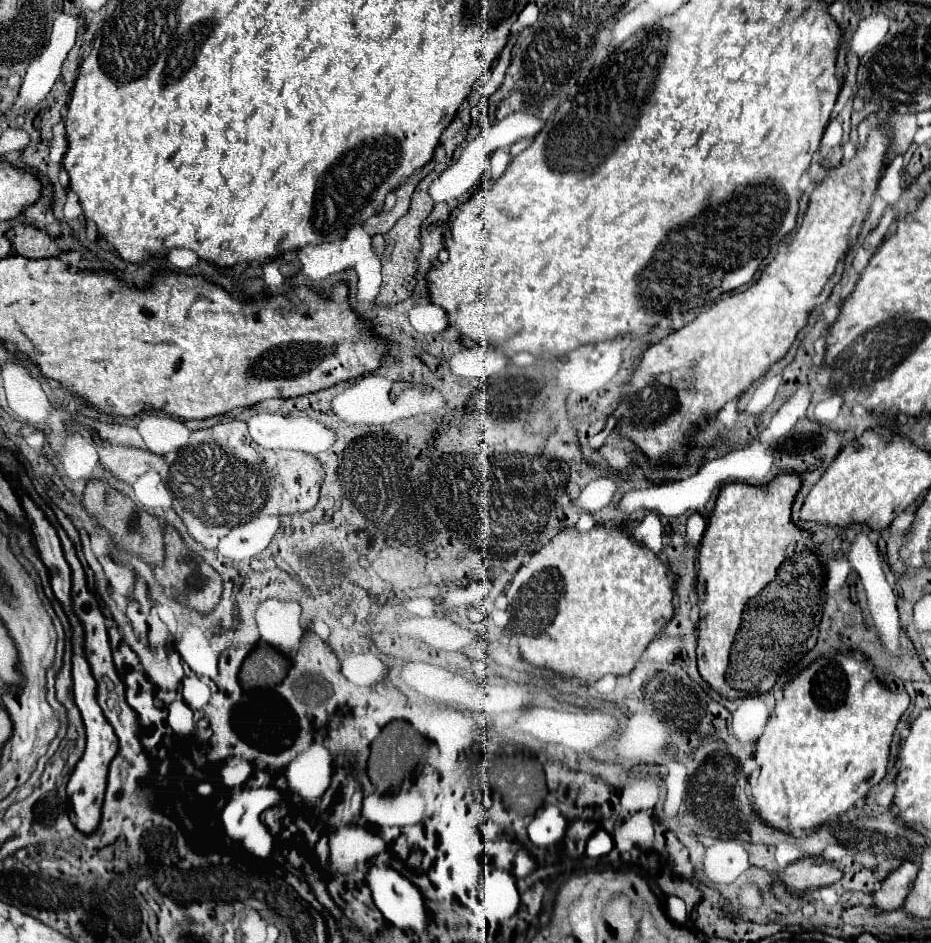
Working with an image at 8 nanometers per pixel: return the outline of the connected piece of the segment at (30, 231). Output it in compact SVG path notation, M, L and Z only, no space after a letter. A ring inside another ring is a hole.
M12 226L6 232L6 238L12 244L12 254L40 260L40 258L52 258L60 254L58 242L48 236L44 230L34 226Z

